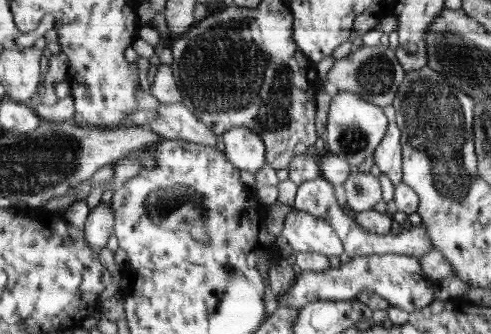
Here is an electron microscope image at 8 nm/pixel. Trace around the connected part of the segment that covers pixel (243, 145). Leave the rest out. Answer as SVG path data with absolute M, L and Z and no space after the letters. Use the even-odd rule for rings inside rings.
M236 126L222 136L224 154L236 168L255 174L265 165L266 147L257 132Z

